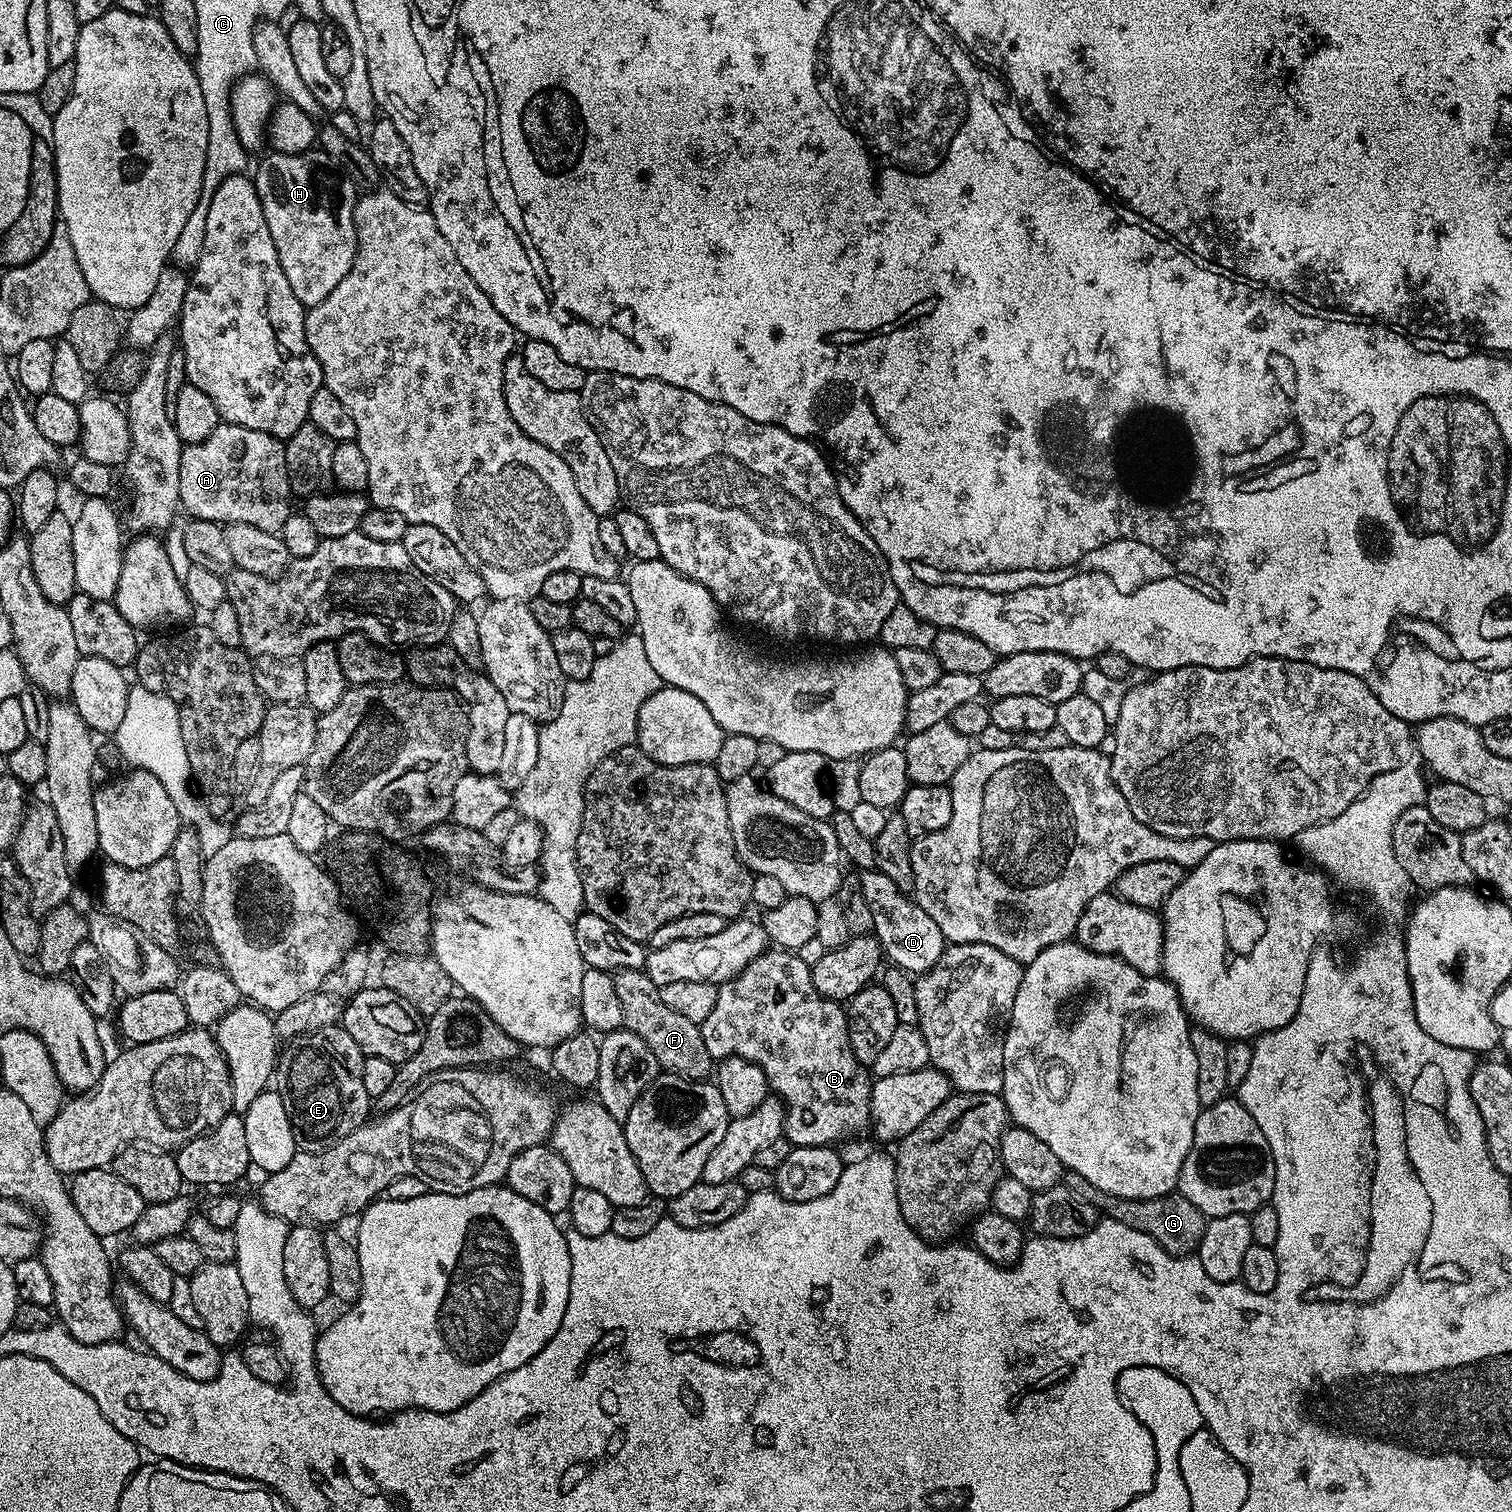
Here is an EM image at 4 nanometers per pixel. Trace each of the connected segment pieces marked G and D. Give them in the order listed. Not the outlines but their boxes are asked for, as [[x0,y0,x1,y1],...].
[[1062,1171,1206,1256],[858,870,946,974]]

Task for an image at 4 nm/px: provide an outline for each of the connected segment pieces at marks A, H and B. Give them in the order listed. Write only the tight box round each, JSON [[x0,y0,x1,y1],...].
[[178,422,294,533],[254,150,358,309],[701,950,873,1148]]

